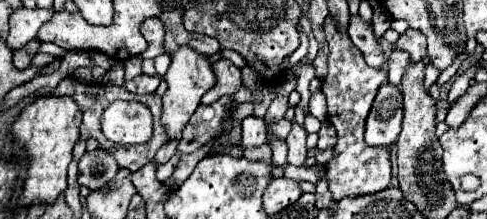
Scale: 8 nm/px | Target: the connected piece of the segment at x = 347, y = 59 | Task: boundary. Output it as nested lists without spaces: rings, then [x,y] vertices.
[[[325,19],[325,37],[329,43],[329,73],[323,79],[321,91],[327,97],[327,119],[337,131],[337,143],[333,147],[333,159],[327,163],[327,183],[335,201],[341,201],[351,195],[369,195],[389,187],[391,181],[391,161],[389,149],[367,147],[363,139],[365,119],[369,115],[371,103],[377,95],[381,83],[387,81],[387,71],[373,69],[365,63],[361,51],[351,43],[347,31],[339,31],[339,25],[331,19]]]

